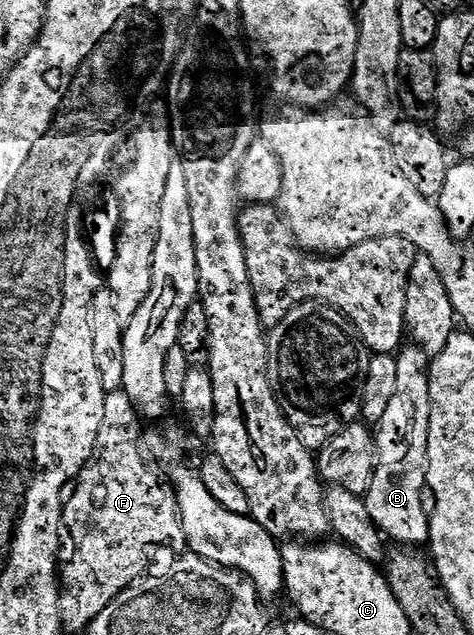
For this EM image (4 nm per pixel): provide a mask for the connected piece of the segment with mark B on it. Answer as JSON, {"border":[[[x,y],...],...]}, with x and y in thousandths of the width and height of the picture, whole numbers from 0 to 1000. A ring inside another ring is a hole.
{"border":[[[848,550],[835,559],[835,619],[827,619],[827,625],[819,631],[819,644],[812,646],[806,661],[793,668],[793,690],[797,720],[791,732],[789,750],[783,754],[781,769],[770,776],[772,800],[785,814],[789,825],[797,828],[800,836],[816,850],[833,849],[833,857],[840,858],[882,858],[873,855],[890,855],[890,858],[905,857],[907,852],[907,814],[903,809],[903,798],[890,794],[890,773],[895,780],[895,769],[899,767],[899,696],[903,694],[903,669],[907,668],[907,594],[903,589],[903,575],[899,562],[878,550]]]}

